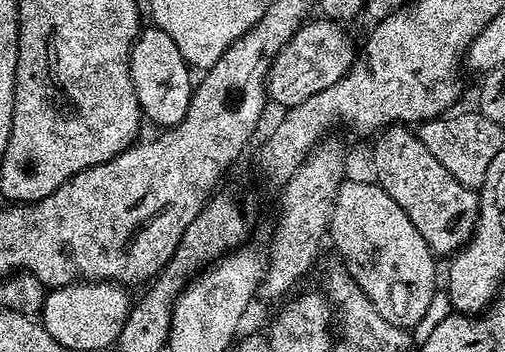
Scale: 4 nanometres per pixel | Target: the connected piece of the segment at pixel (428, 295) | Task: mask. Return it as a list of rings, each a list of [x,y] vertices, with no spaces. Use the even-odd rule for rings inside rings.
[[[343,181],[340,184],[334,198],[334,207],[330,210],[328,239],[329,242],[334,242],[346,274],[356,285],[360,285],[368,301],[372,301],[376,313],[380,313],[384,321],[392,321],[392,325],[413,329],[429,313],[430,302],[434,299],[436,256],[428,249],[424,237],[420,237],[416,225],[412,225],[408,213],[404,213],[404,209],[400,209],[400,205],[396,205],[396,201],[392,201],[392,197],[388,197],[388,193],[384,193],[384,189],[377,182],[369,182]]]

